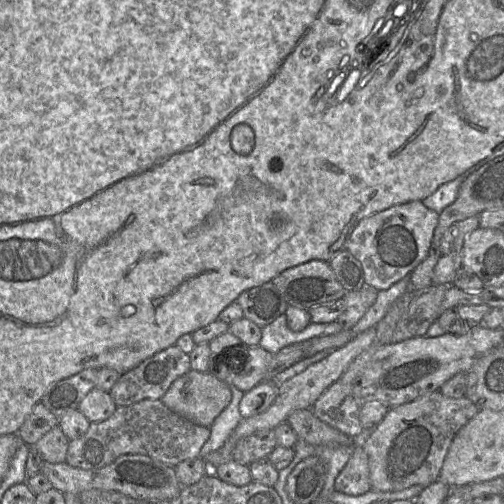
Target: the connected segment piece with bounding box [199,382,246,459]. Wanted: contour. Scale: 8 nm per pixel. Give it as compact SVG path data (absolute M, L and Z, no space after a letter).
M228 382L228 385L232 394L231 401L209 427L209 439L205 442L199 454L199 457L203 459L208 454L222 447L225 441L243 419L239 412L239 404L244 393L246 392L240 391L230 382Z

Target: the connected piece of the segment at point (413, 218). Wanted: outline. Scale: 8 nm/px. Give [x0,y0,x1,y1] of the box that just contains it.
[344,201,439,291]

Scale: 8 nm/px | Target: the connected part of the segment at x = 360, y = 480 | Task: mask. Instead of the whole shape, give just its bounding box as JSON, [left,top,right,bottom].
[334,443,371,495]

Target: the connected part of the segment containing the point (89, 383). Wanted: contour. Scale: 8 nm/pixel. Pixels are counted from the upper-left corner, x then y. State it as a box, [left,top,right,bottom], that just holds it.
[40,368,98,418]

